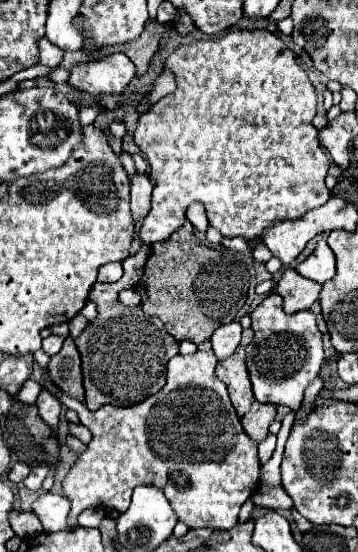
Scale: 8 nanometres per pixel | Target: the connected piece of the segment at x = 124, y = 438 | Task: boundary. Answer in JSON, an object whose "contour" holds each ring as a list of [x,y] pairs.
{"contour":[[[196,351],[192,355],[176,355],[168,363],[166,385],[146,401],[134,407],[104,405],[90,413],[88,407],[76,399],[64,397],[44,373],[46,387],[68,407],[78,413],[84,427],[90,429],[92,441],[82,453],[80,461],[70,469],[64,479],[64,495],[72,501],[70,519],[74,521],[88,507],[106,507],[124,513],[130,505],[130,495],[138,485],[154,485],[164,491],[172,503],[178,519],[190,529],[216,527],[232,529],[238,523],[240,507],[254,493],[260,479],[260,461],[256,453],[256,441],[252,441],[230,403],[226,385],[214,375],[216,355],[212,351]]]}

